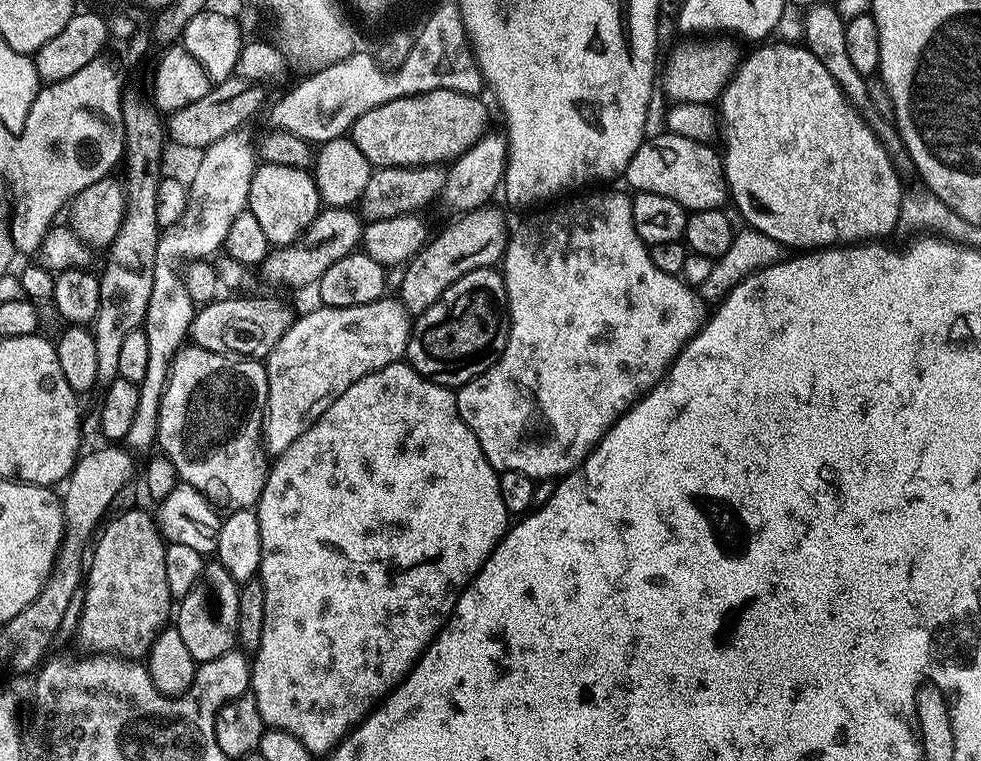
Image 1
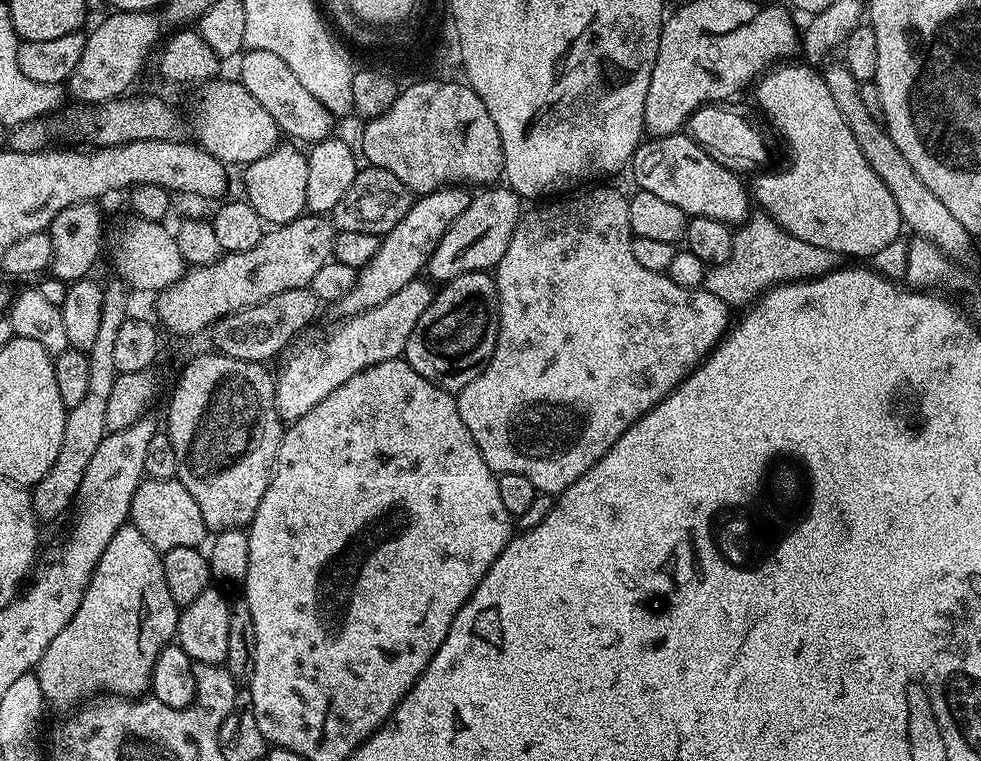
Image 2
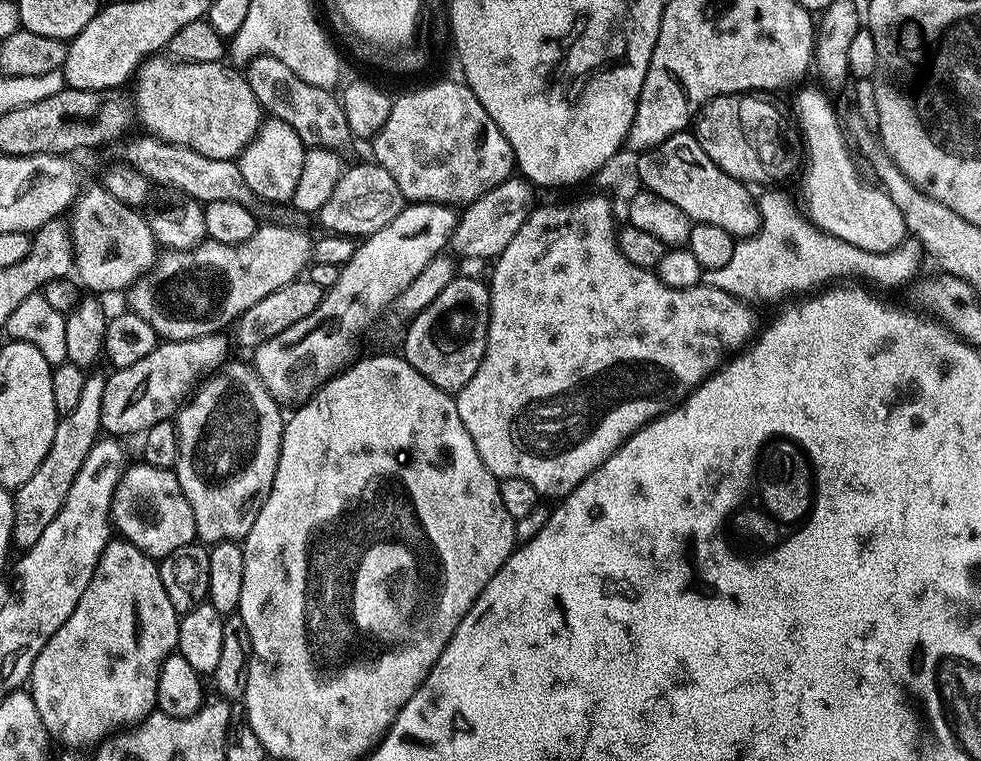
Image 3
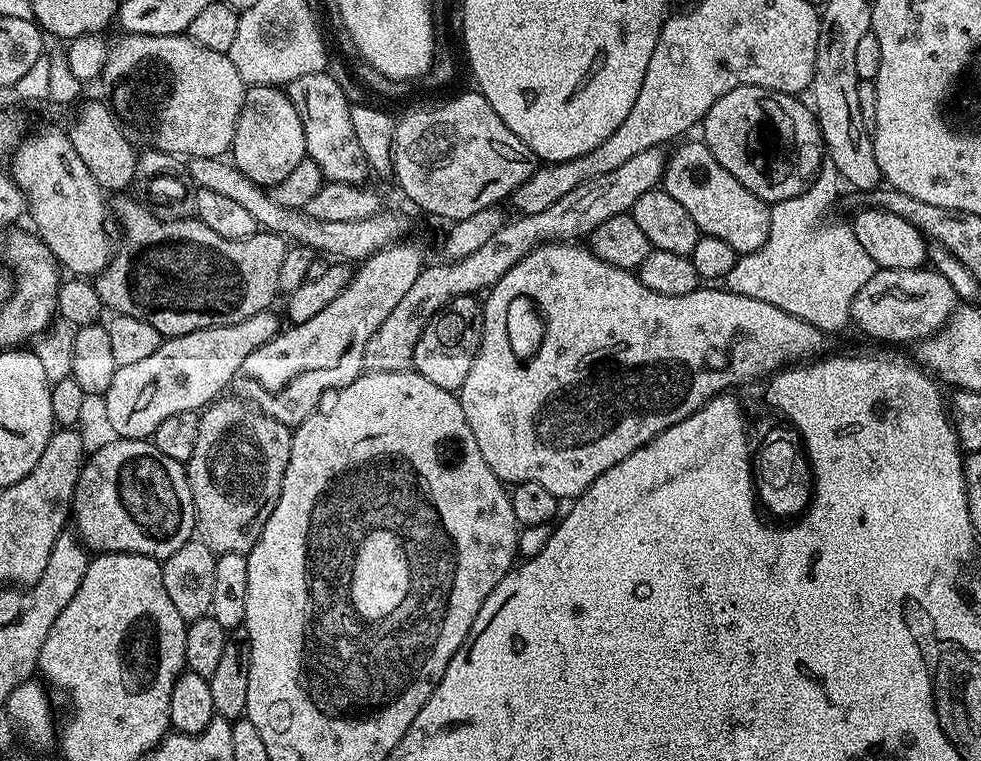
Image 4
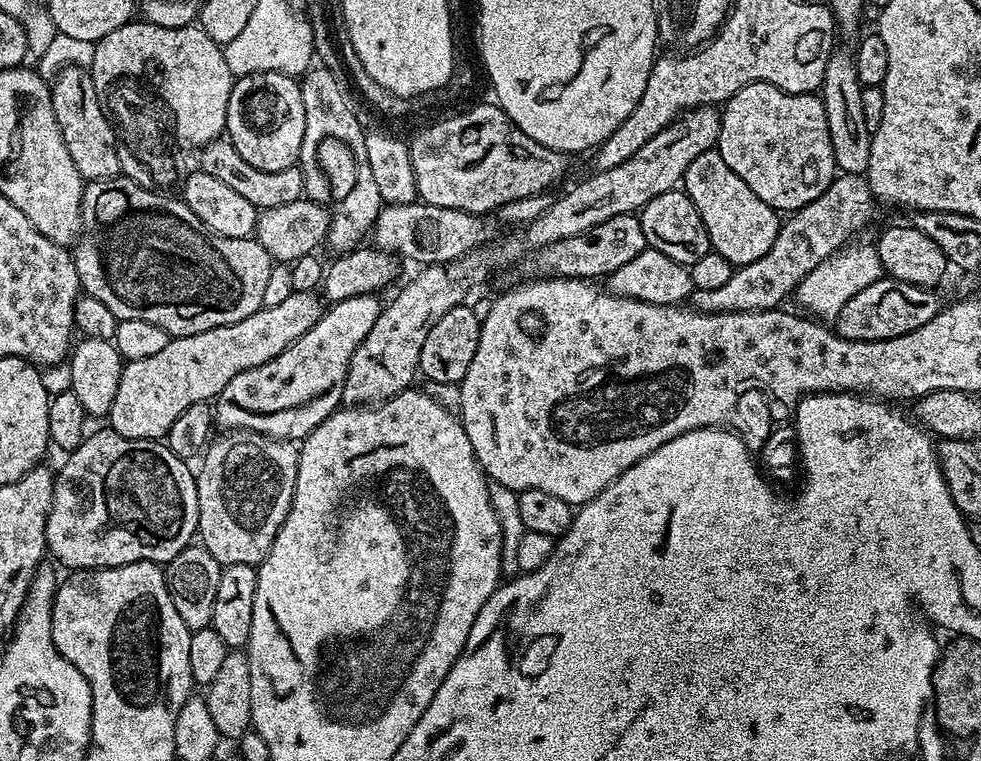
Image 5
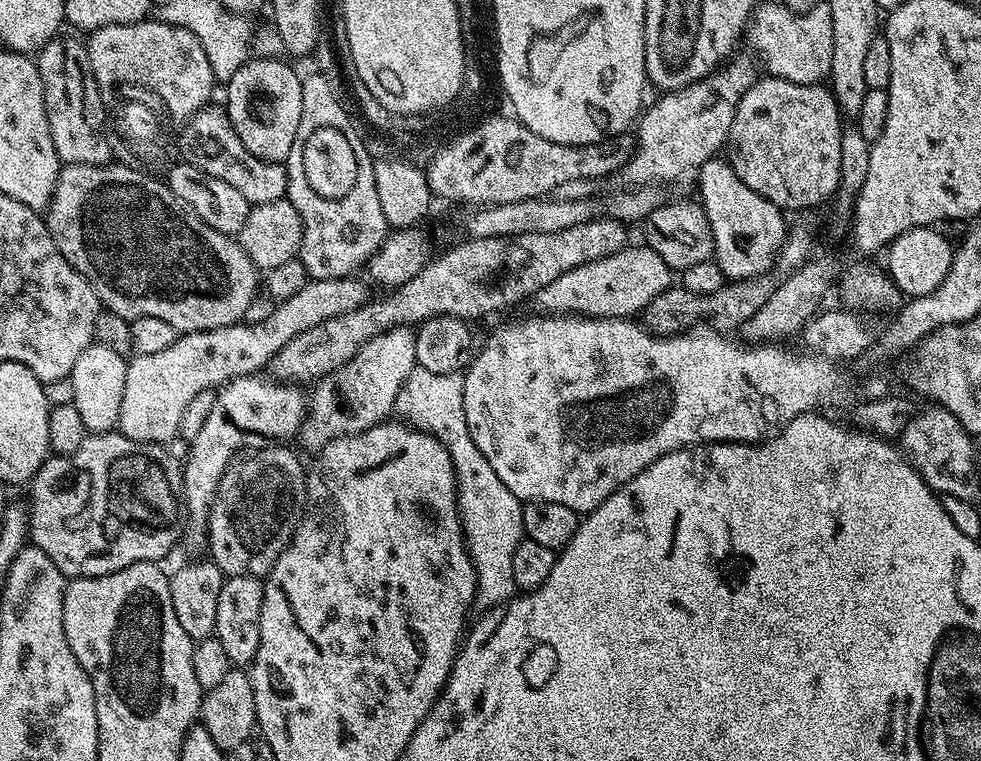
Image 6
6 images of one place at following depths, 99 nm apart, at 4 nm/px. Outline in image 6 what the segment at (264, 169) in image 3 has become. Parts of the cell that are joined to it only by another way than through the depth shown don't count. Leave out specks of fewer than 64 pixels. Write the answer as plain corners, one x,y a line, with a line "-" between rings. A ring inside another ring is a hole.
249,58
226,82
226,111
238,138
242,138
242,146
246,146
246,150
254,154
254,158
268,160
272,164
287,161
290,146
294,146
294,138
298,134
298,122
302,122
302,76
282,61
280,58

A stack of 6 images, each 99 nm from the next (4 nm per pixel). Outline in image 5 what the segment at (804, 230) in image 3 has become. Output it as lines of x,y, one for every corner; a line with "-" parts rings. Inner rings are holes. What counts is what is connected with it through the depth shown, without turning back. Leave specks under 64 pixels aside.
860,242
845,244
830,258
826,258
818,266
814,266
814,270
810,270
810,274
806,274
806,278
802,278
802,282
794,293
794,300
805,308
805,310
803,309
805,313
824,322
835,321
842,306
846,306
846,302
850,302
850,298
854,298
854,294
866,290
866,286
878,282
885,275
875,243
856,243

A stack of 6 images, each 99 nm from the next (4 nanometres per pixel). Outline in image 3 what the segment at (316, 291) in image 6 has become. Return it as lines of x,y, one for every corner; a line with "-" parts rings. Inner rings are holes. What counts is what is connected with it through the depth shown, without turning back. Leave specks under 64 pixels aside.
227,335
203,336
193,340
169,340
157,343
146,358
134,362
134,366
115,369
104,381
104,393
102,394
102,414
100,415
100,427
109,437
125,438
147,432
150,426
154,426
163,420
172,420
179,413
182,405
189,399
190,393
197,387
198,382
213,375
229,359

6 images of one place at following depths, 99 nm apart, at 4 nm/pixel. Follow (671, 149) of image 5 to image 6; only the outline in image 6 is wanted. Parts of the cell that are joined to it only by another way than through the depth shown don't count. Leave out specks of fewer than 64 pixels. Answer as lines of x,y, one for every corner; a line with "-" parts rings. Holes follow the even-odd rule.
733,59
724,67
713,72
711,76
704,77
696,84
680,88
676,92
663,93
659,97
661,100
654,101
652,105
649,103
643,109
638,120
640,132
638,131
637,150
622,171
622,178
626,182
625,185
671,185
671,180
676,180
679,176
686,175
687,172
695,173
707,160
713,159
719,153
716,151
720,147
723,149
727,145
738,102
742,102
742,94
746,94
746,90
750,90
750,86
755,84
758,79
757,65
751,59
748,59
749,61
735,60
-
391,328
386,334
378,334
378,338
370,338
370,342
366,342
366,346
362,346
362,350
358,350
358,354
350,358
350,362
346,362
346,366
325,376
311,389
313,392
312,396
310,392
308,410
298,433
301,446
309,448
309,453
315,454
339,436
353,436
376,424
385,423
393,415
402,386
417,367
416,333
412,328

